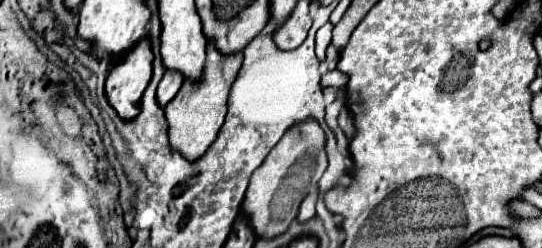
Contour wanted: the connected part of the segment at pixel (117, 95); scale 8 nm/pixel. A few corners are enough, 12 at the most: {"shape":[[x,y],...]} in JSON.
{"shape":[[149,40],[119,60],[105,82],[123,120],[139,114],[151,80]]}

